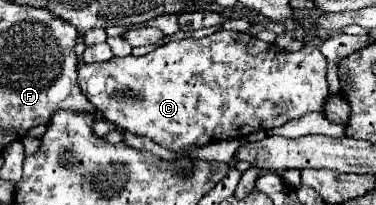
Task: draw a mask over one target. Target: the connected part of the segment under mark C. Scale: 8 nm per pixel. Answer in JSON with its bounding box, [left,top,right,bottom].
[77,30,329,150]

